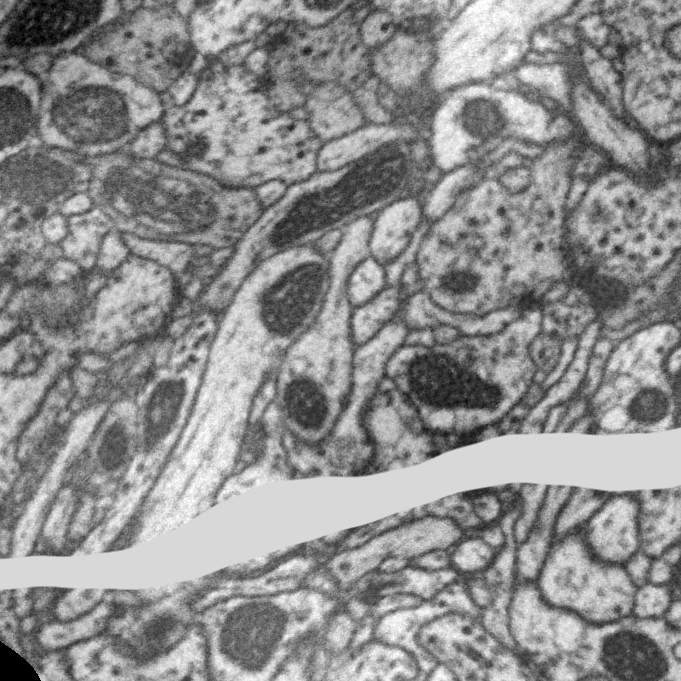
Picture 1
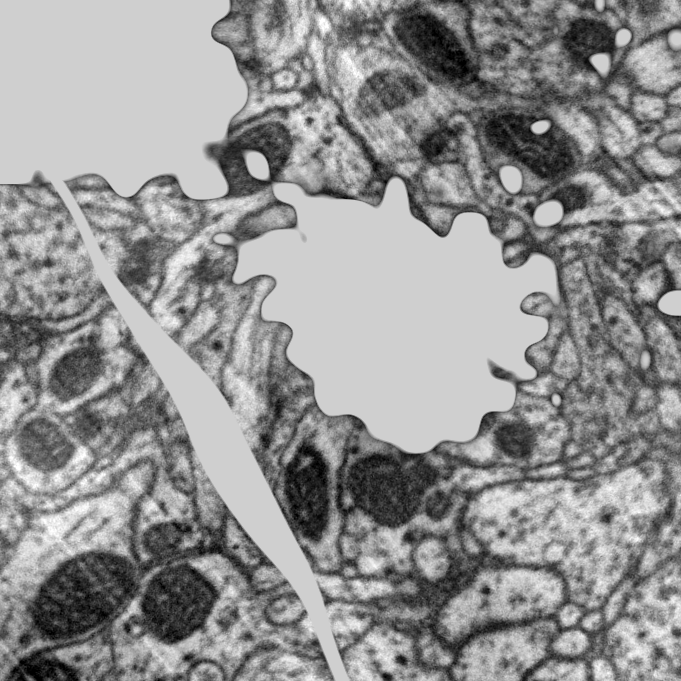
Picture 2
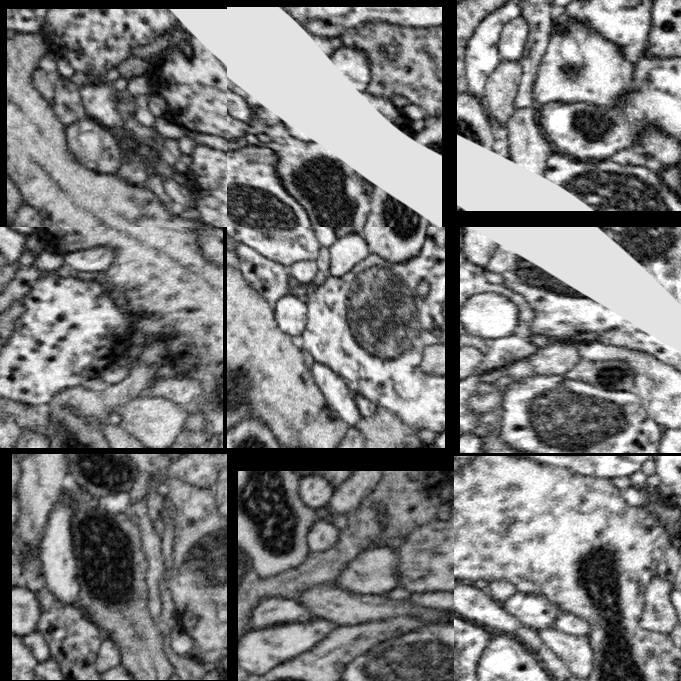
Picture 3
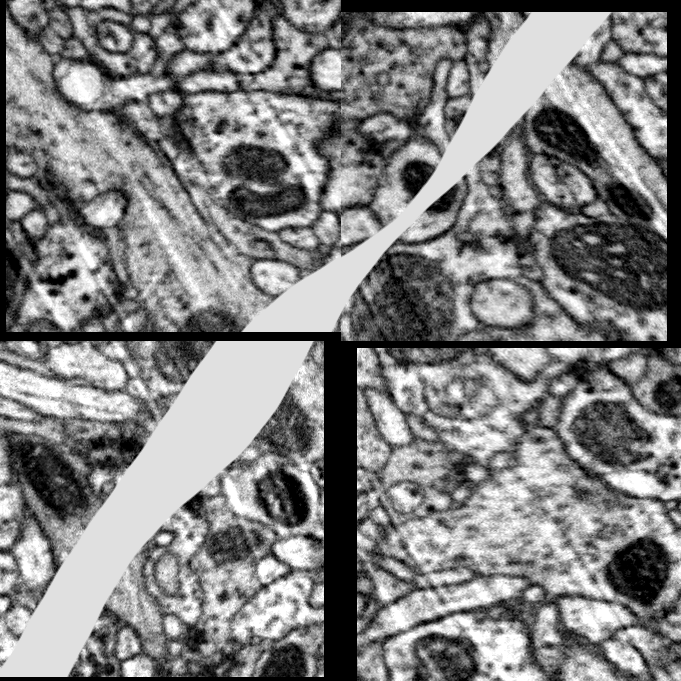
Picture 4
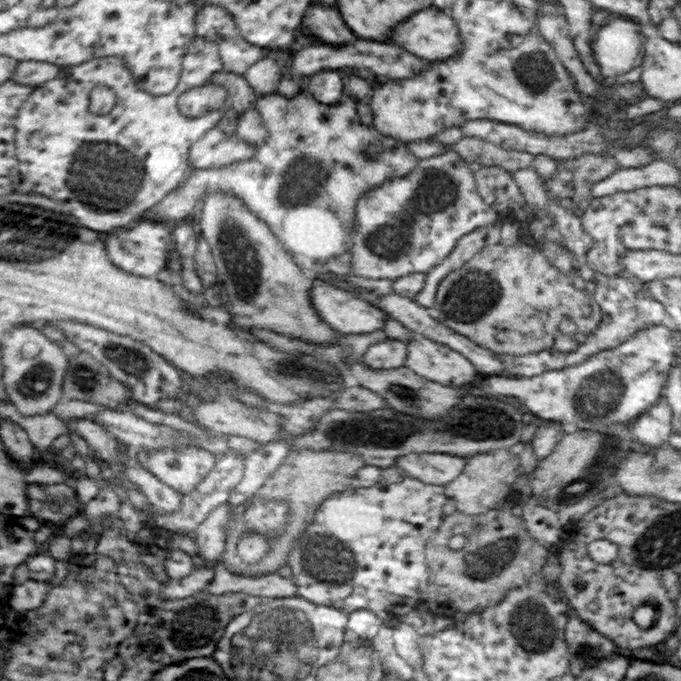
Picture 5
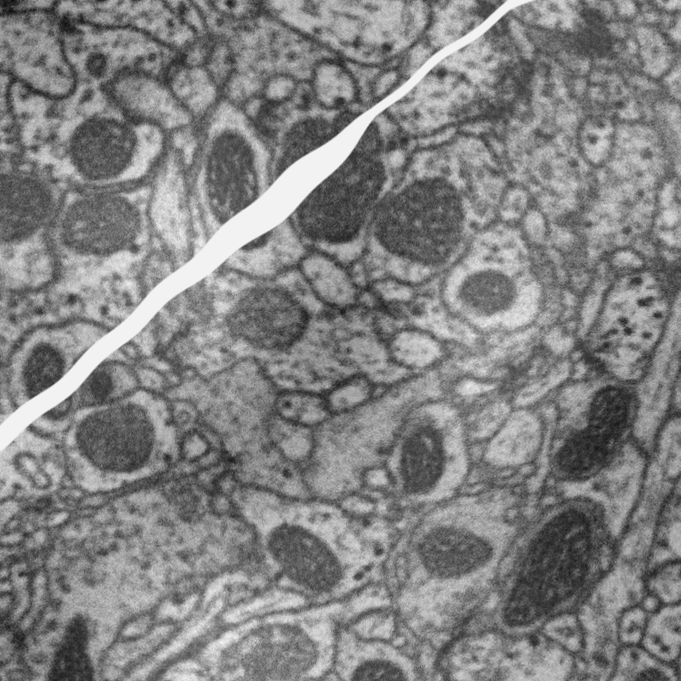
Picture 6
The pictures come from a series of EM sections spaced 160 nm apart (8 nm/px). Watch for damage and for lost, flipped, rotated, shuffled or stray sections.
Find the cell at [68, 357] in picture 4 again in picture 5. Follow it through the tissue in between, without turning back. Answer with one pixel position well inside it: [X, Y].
[489, 476]

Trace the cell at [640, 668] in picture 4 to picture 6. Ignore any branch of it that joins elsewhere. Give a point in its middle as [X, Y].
[126, 655]

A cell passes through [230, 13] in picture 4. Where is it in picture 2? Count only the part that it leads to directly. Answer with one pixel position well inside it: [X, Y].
[597, 528]

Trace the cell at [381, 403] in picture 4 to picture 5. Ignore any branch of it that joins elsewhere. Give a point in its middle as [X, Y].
[389, 355]

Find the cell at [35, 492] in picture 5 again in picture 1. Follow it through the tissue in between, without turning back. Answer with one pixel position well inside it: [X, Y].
[23, 353]

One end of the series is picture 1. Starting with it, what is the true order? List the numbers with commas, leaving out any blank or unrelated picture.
1, 5, 2, 6, 3, 4

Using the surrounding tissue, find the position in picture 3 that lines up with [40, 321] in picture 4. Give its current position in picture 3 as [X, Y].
[41, 360]

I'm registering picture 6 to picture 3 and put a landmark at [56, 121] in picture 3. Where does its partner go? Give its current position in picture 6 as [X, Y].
[627, 112]

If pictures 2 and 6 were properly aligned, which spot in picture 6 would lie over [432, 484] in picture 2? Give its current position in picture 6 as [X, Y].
[366, 168]

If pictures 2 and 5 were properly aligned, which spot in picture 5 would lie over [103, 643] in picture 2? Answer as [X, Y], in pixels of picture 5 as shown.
[17, 176]

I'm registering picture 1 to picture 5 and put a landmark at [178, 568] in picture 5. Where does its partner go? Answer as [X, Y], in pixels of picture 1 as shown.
[62, 229]

